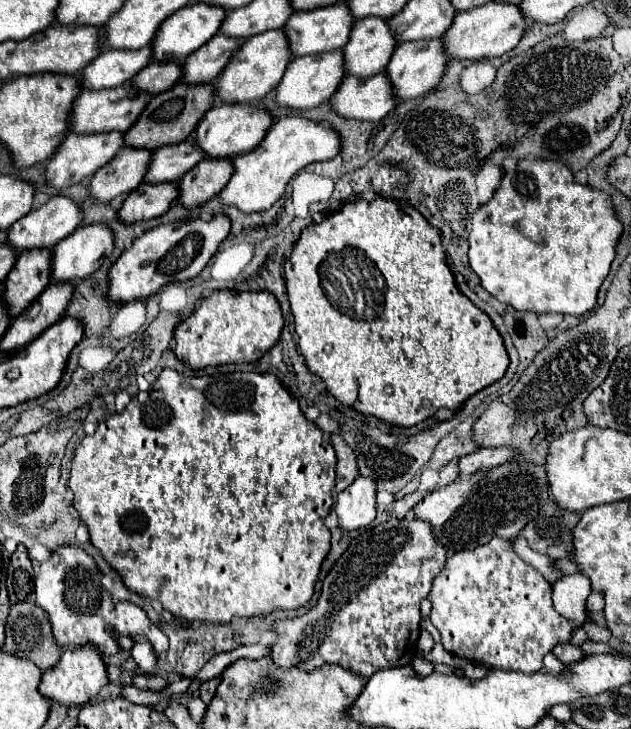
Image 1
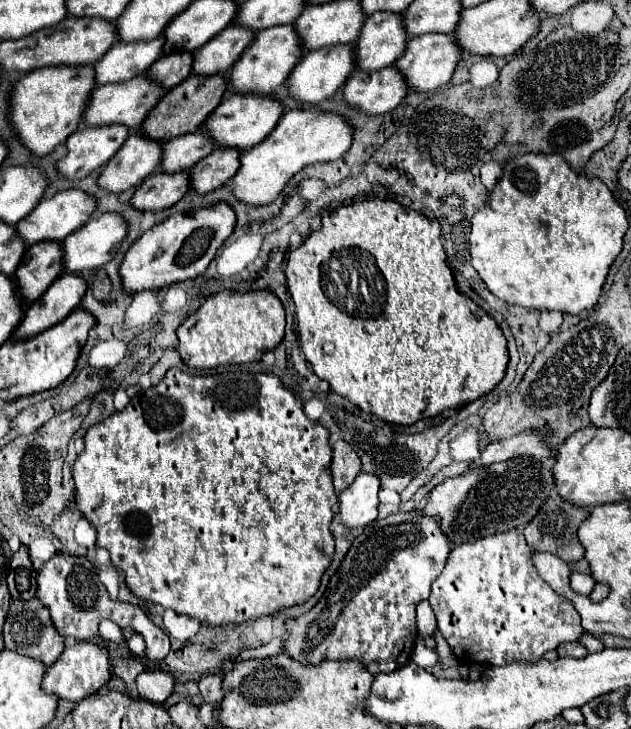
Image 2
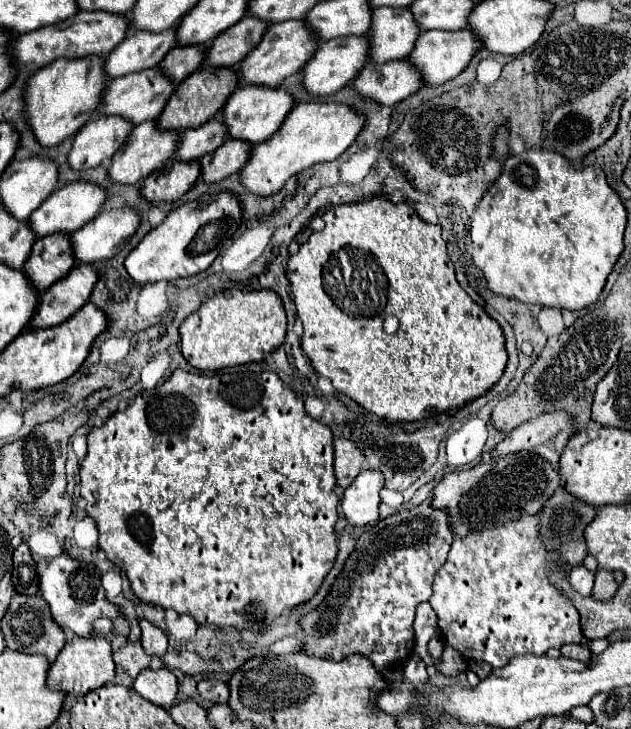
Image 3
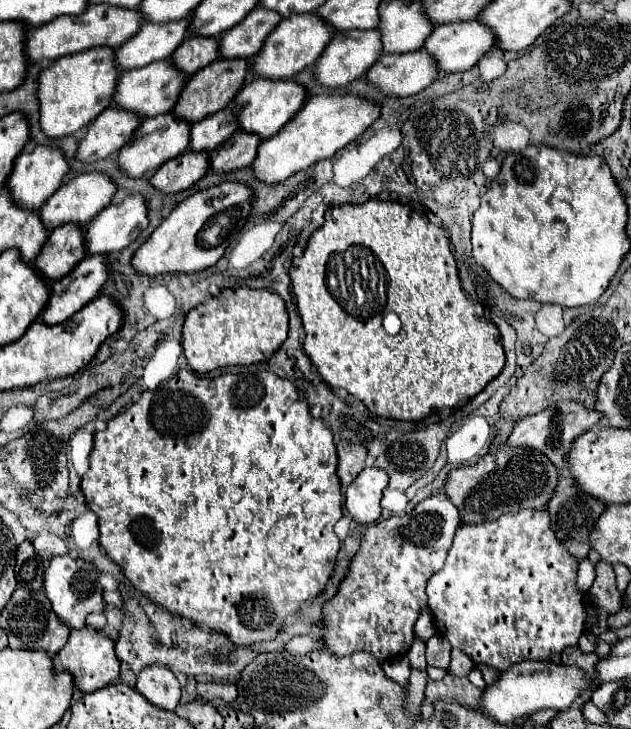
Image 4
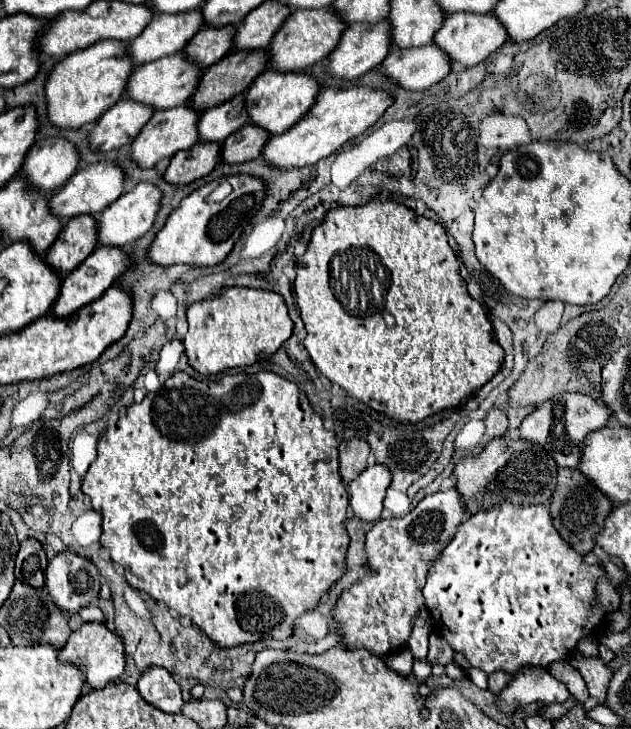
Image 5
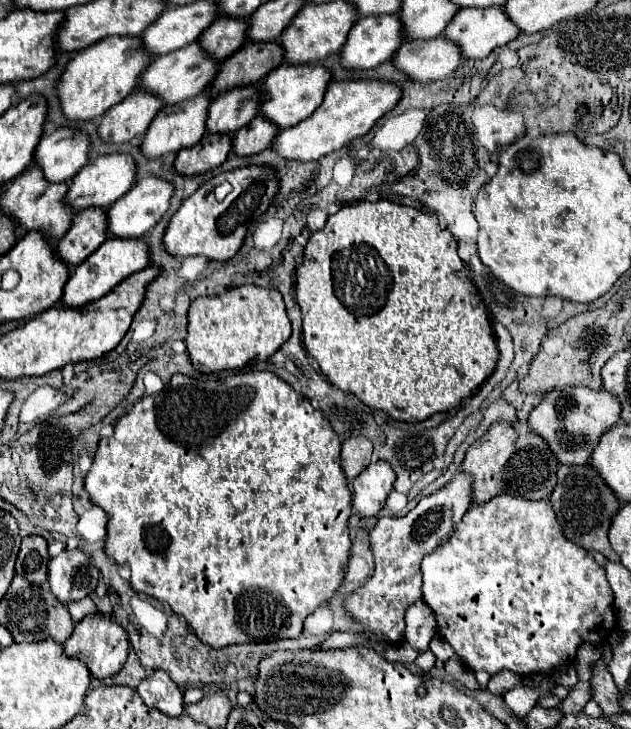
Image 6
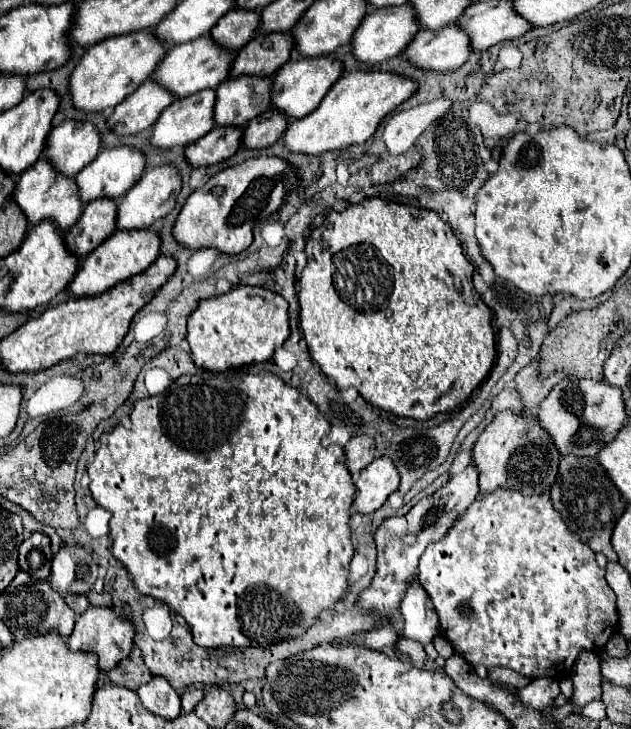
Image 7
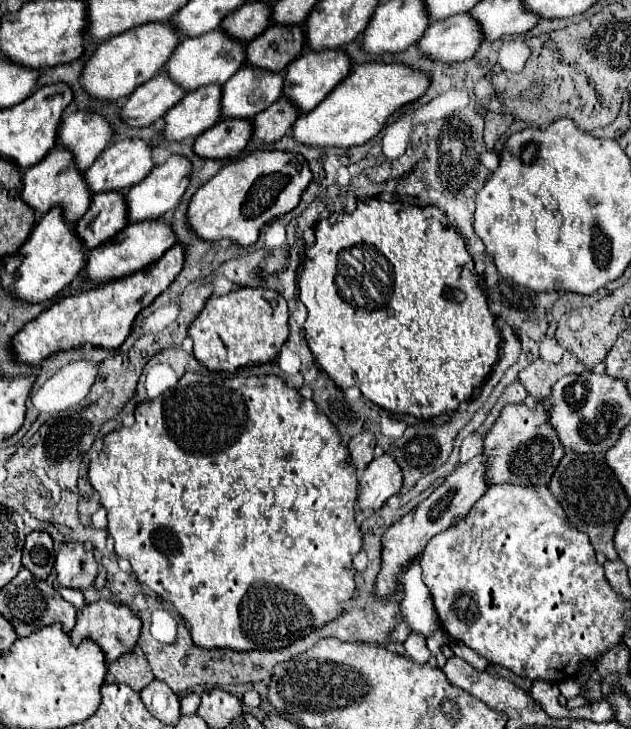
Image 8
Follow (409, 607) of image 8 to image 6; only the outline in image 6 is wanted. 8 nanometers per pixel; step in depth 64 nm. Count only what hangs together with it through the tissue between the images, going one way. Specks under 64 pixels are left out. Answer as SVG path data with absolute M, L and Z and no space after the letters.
M422 600L414 602L406 612L406 634L404 634L406 642L418 652L426 652L428 642L432 640L434 634L436 634L436 620L432 610L428 610L428 606Z

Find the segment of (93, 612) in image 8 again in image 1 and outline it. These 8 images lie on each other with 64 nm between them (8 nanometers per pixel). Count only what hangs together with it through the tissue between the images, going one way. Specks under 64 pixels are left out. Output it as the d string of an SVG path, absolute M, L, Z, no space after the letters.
M90 646L84 648L68 648L64 650L64 654L60 656L60 662L42 674L42 682L40 682L40 694L46 696L52 702L58 702L66 708L80 708L88 702L92 702L100 688L108 684L108 676L106 676L106 666L100 658L100 654L96 650L92 650Z

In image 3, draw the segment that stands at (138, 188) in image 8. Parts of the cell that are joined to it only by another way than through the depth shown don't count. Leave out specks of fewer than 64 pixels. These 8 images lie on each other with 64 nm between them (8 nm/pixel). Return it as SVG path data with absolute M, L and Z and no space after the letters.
M132 208L102 210L92 222L70 234L76 264L96 264L114 258L132 238L140 216Z

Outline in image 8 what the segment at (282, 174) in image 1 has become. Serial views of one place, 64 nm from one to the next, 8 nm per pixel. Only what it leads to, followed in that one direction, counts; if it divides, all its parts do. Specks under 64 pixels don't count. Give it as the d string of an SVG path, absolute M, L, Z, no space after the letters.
M370 62L356 66L314 110L304 112L296 118L292 136L298 144L314 148L348 148L366 144L384 128L390 114L394 114L404 104L420 98L426 88L428 76L402 64Z

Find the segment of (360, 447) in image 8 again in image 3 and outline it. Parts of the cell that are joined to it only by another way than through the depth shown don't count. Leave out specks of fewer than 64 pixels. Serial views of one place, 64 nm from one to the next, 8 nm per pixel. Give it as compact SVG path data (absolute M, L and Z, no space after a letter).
M346 438L334 440L334 474L336 474L336 492L342 494L346 486L354 482L354 478L362 470L364 456L356 446Z

